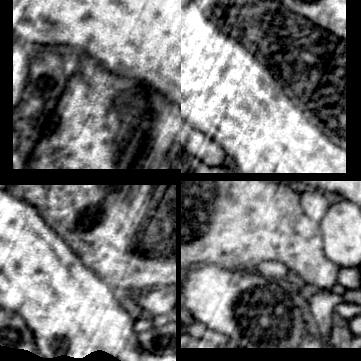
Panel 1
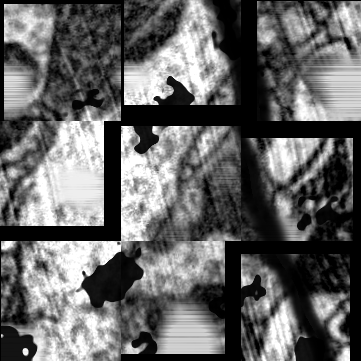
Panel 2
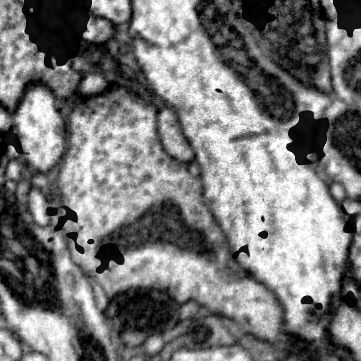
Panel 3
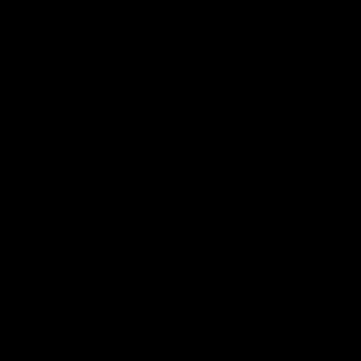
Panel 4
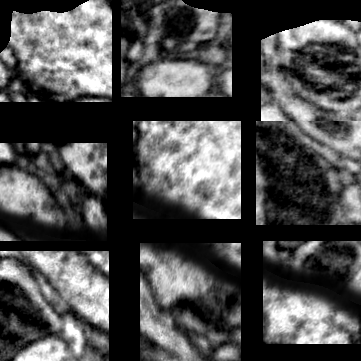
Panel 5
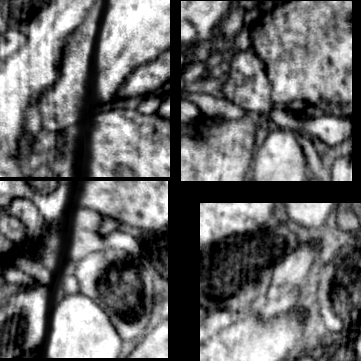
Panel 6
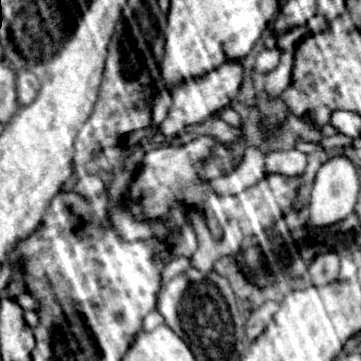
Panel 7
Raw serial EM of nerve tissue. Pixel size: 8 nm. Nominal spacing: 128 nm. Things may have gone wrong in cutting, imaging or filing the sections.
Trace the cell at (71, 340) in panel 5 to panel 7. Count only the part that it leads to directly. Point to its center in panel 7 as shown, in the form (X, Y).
(29, 85)

